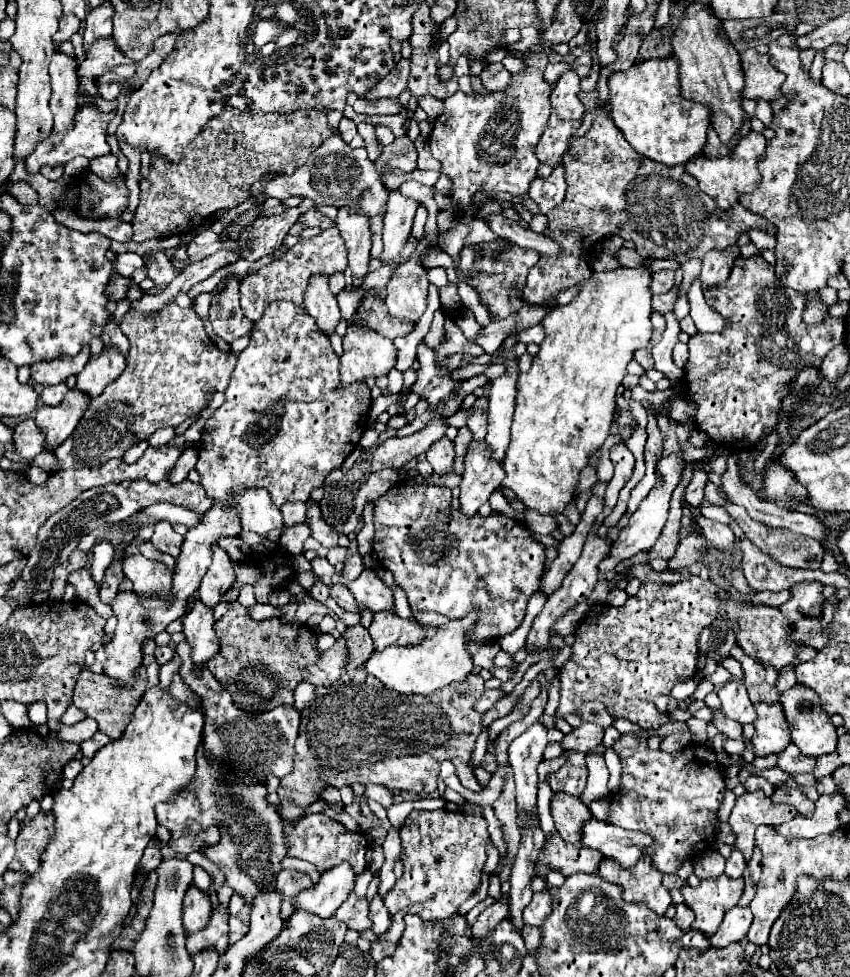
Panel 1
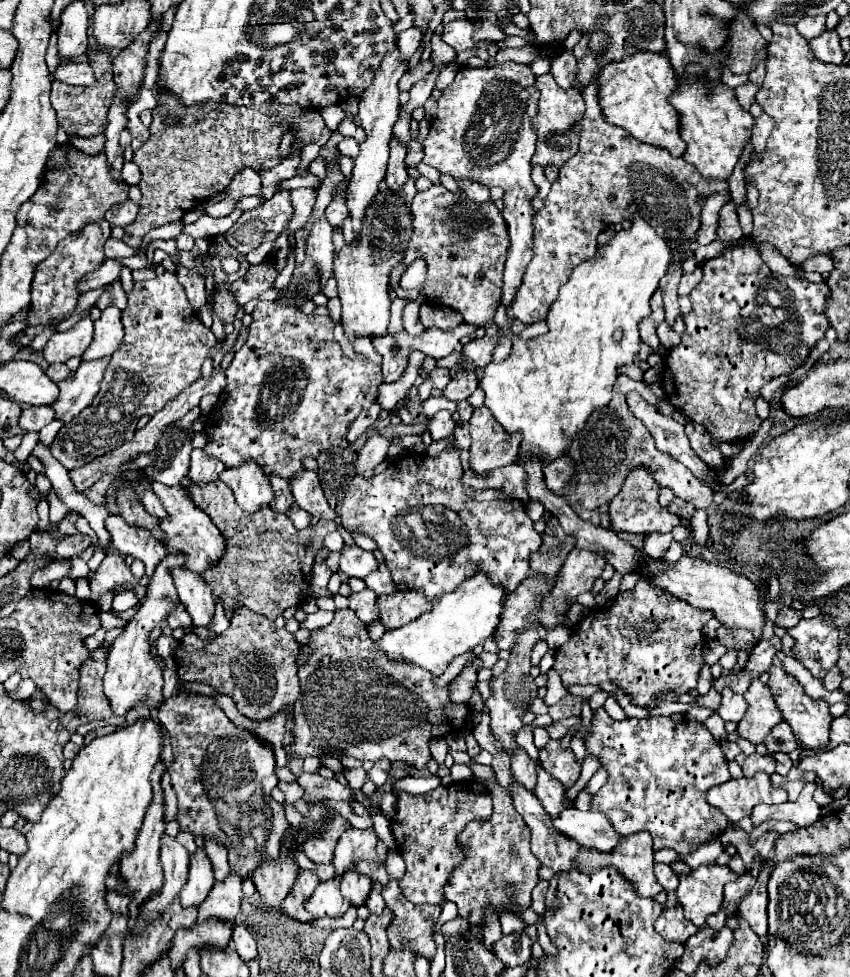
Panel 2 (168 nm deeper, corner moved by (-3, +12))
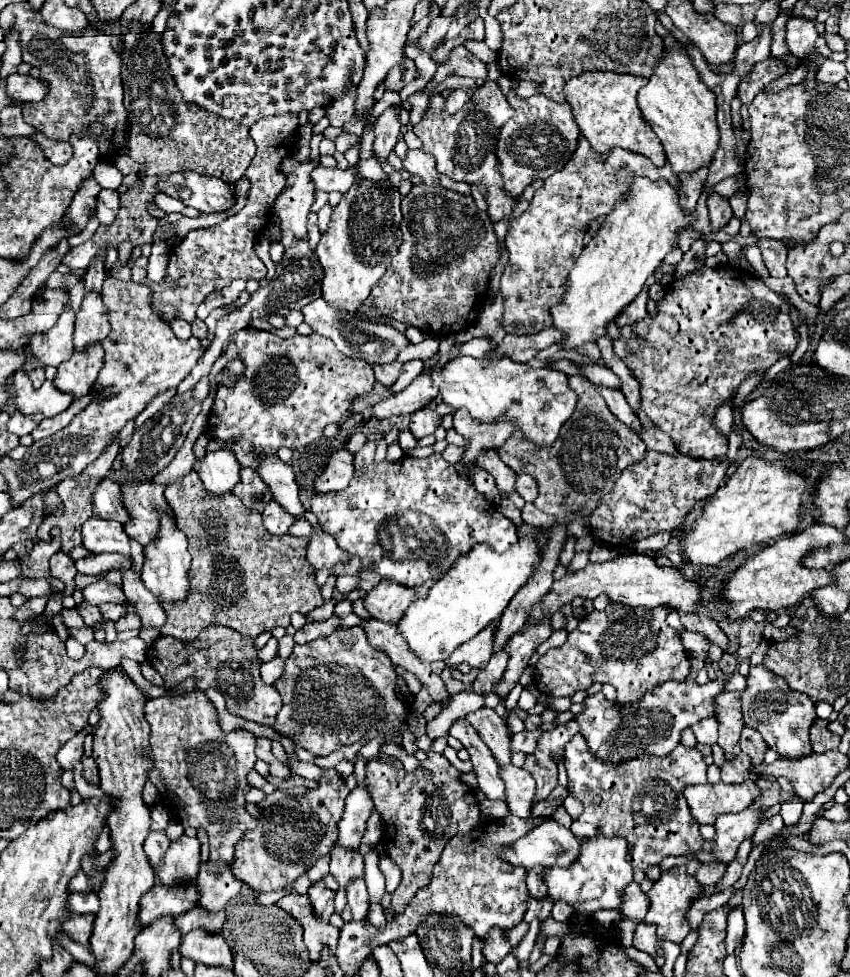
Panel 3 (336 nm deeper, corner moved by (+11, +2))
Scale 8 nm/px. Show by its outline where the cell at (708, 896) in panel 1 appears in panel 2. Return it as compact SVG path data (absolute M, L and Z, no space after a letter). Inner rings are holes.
M716 862L702 864L688 874L678 874L680 884L676 888L676 900L678 906L684 908L686 920L702 928L706 918L720 910L724 884L736 878L738 874L734 874L728 866L718 866Z

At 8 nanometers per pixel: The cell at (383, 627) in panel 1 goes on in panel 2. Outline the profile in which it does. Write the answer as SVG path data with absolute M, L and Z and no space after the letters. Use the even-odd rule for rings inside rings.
M406 588L388 596L378 596L378 608L380 620L386 628L400 628L428 612L432 608L432 600L428 600L424 592L416 592L416 588Z

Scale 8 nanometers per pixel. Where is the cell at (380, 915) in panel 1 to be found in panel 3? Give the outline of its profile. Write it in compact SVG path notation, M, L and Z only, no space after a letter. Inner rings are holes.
M362 878L354 880L346 888L346 892L348 892L348 906L352 910L354 920L364 920L366 912L368 912L368 906L370 906L370 902L368 902L368 890L366 890L364 880Z

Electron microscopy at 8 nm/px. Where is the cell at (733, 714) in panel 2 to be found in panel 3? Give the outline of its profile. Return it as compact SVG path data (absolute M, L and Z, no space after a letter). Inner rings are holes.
M712 716L712 718L706 718L698 724L692 726L694 734L696 734L696 740L702 742L702 744L714 744L718 740L718 720Z

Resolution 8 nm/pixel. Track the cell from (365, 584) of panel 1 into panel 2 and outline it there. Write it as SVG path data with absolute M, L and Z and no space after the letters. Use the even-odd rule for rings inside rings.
M346 546L340 550L340 564L338 570L348 574L348 576L356 576L356 578L364 578L368 576L372 570L378 568L378 562L374 558L374 554L364 552L358 546Z

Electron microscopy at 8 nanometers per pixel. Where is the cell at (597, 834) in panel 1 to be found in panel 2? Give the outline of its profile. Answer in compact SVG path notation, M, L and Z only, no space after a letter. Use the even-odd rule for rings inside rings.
M566 808L558 818L552 820L552 824L562 836L576 840L580 848L612 852L612 848L620 842L620 834L612 828L602 812L582 812L578 808Z

